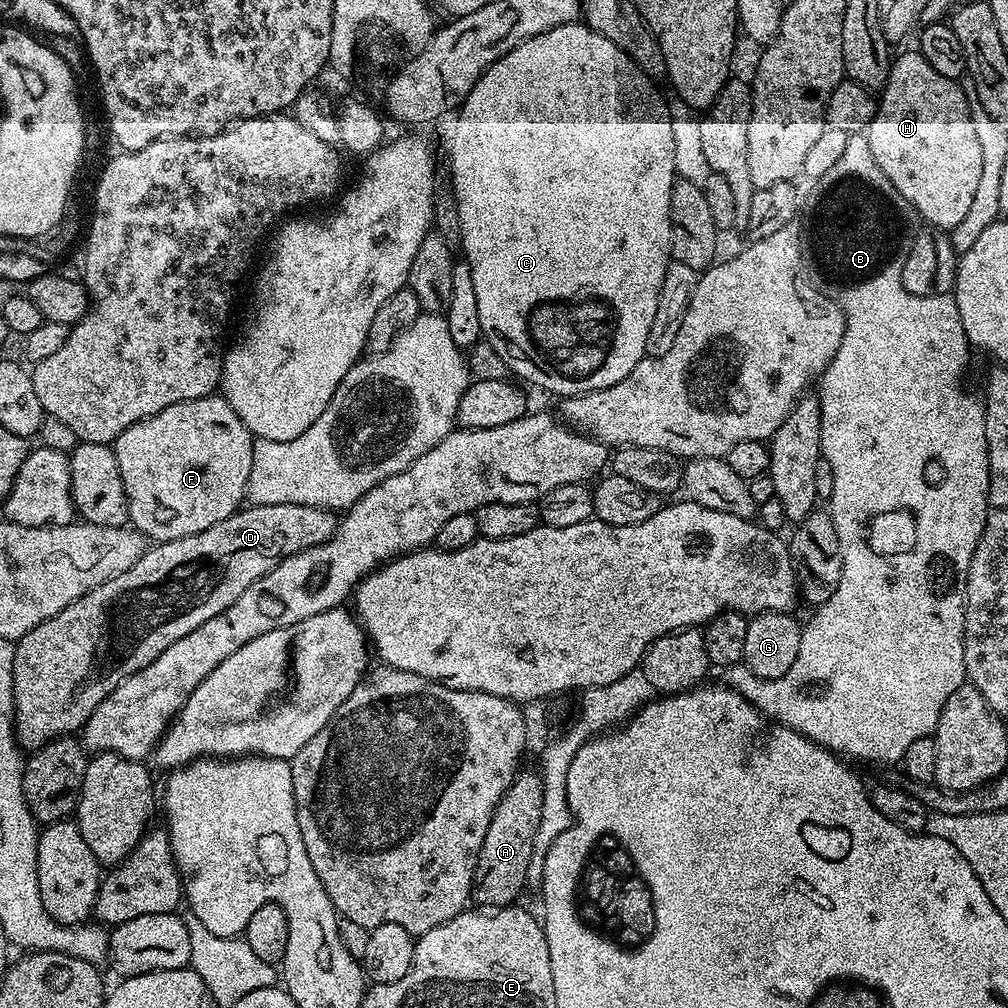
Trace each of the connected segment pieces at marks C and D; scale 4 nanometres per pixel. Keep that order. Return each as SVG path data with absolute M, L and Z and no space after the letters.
M573 22L563 24L554 30L546 30L510 50L498 62L494 62L489 68L478 77L476 85L470 90L470 94L464 99L458 111L455 113L456 121L452 124L452 141L448 144L448 156L452 159L452 184L450 191L457 202L458 219L461 223L462 236L462 256L468 261L472 277L474 278L474 295L478 297L478 318L482 322L482 333L490 334L497 332L504 340L509 340L512 345L506 348L506 356L510 361L511 367L520 376L525 376L532 384L537 384L540 388L545 388L548 392L557 392L557 397L577 396L579 392L589 392L590 390L602 390L606 386L614 386L614 382L622 382L634 366L644 359L646 350L646 334L650 334L650 325L654 323L654 310L658 310L658 294L662 290L662 278L666 278L668 265L673 263L672 259L672 223L670 222L670 194L672 187L676 185L678 173L676 173L676 132L672 129L672 124L667 120L668 108L664 105L664 100L651 88L649 81L645 79L642 69L610 38L602 38L593 28L588 27L583 22Z
M252 504L241 507L240 511L235 512L230 518L210 526L210 530L190 534L181 540L166 540L149 547L142 554L142 558L138 558L138 562L134 562L134 566L130 566L130 570L102 582L97 588L90 590L70 606L66 606L66 610L54 614L54 618L46 618L46 622L34 626L34 630L27 632L21 640L15 641L12 649L14 654L12 711L17 744L25 753L31 754L52 740L59 740L61 736L72 736L79 733L83 729L84 723L90 718L90 714L94 714L94 710L98 710L102 698L106 698L121 682L130 678L130 674L150 666L150 662L154 662L154 658L158 658L158 654L162 654L162 650L174 646L174 642L178 642L178 638L186 638L186 634L190 634L190 630L198 630L198 626L202 626L202 622L210 622L210 618L222 614L222 610L226 610L226 606L234 606L234 602L238 602L238 597L250 586L254 586L254 582L258 582L258 578L270 574L270 570L274 570L274 566L278 566L280 560L290 558L290 554L298 554L303 548L318 546L322 542L326 542L336 533L337 523L337 513L327 508L315 508L301 504Z

